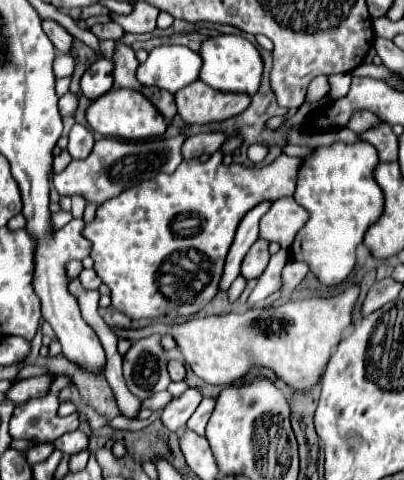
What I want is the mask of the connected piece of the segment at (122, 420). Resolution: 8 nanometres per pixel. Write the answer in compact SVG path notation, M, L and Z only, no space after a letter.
M161 410L153 413L147 420L129 420L125 416L115 416L113 420L107 422L107 426L111 426L113 430L141 430L145 426L149 426L151 422L154 422L159 418Z

